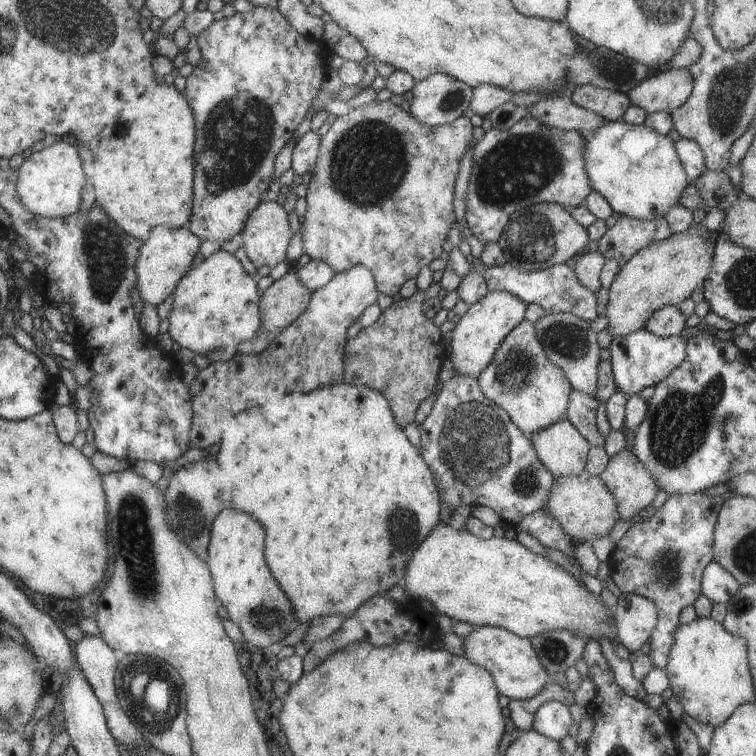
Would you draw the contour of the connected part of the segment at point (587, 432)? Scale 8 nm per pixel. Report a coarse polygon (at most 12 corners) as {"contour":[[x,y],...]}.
{"contour":[[572,389],[566,418],[589,441],[603,447],[595,425],[596,398]]}

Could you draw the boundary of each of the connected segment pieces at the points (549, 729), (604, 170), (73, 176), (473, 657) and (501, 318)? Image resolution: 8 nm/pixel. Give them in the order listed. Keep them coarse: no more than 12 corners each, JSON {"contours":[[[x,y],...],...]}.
{"contours":[[[559,701],[534,712],[532,729],[556,741],[565,738],[571,716]],[[605,121],[584,135],[593,190],[634,219],[690,181],[667,135]],[[76,146],[27,153],[18,195],[32,213],[77,212],[85,174]],[[475,627],[468,661],[501,697],[527,700],[550,680],[530,639]],[[487,291],[447,339],[454,374],[476,378],[527,304]]]}

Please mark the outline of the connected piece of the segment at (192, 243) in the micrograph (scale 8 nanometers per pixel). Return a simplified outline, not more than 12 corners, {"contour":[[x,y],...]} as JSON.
{"contour":[[155,227],[136,257],[138,294],[158,305],[190,270],[199,237]]}

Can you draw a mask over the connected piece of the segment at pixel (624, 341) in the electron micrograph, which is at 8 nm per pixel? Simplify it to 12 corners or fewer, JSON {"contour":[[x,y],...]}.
{"contour":[[679,335],[614,336],[616,388],[627,396],[665,379],[686,356]]}

